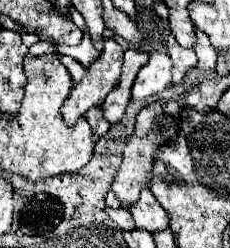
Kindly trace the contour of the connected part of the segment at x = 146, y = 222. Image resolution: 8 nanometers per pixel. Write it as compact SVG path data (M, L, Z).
M143 188L143 192L139 194L137 204L135 206L131 204L129 212L133 214L133 220L135 220L137 228L157 232L157 230L165 230L169 226L167 212L161 208L161 204L155 200L155 196L151 194L149 188Z

